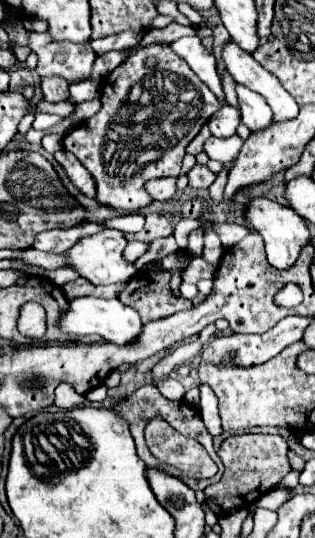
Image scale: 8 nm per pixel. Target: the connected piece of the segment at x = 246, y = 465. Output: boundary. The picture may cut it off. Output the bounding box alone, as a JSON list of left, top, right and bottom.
[205,435,289,515]

